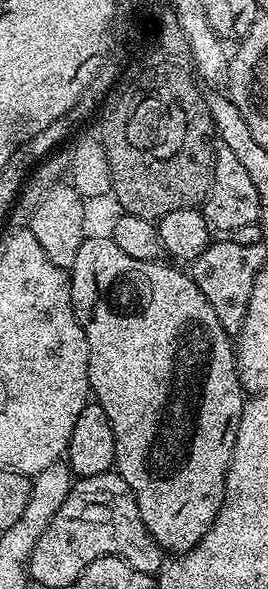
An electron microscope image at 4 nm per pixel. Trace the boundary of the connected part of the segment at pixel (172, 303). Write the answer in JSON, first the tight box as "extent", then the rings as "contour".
{"extent":[68,237,244,553],"contour":[[[87,237],[80,245],[80,249],[76,253],[76,261],[68,268],[70,277],[70,292],[72,293],[72,305],[76,317],[80,321],[80,325],[84,329],[84,337],[88,341],[88,378],[90,379],[90,389],[93,398],[102,406],[104,413],[108,413],[108,421],[112,421],[112,433],[116,441],[116,453],[114,454],[114,462],[116,464],[117,474],[122,476],[122,479],[130,488],[136,497],[136,505],[140,509],[140,517],[144,521],[144,525],[148,529],[148,533],[152,533],[152,537],[162,546],[163,552],[178,551],[174,553],[185,553],[190,551],[202,540],[208,533],[208,529],[212,529],[212,525],[216,521],[216,517],[222,508],[222,502],[226,496],[226,474],[228,473],[228,465],[230,458],[234,452],[234,442],[236,441],[236,433],[238,426],[242,420],[242,405],[244,402],[244,392],[242,390],[242,382],[238,379],[238,369],[236,366],[236,351],[232,346],[232,339],[228,332],[220,325],[220,321],[216,317],[216,313],[212,313],[212,305],[208,305],[208,301],[204,297],[204,293],[200,293],[200,289],[196,289],[196,285],[191,281],[189,274],[185,270],[177,271],[169,262],[166,261],[140,261],[136,257],[128,257],[128,253],[123,253],[120,248],[115,245],[113,238],[94,239]]]}

